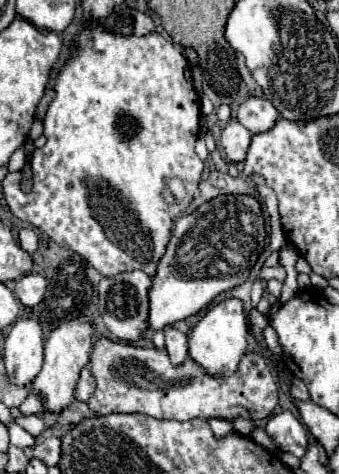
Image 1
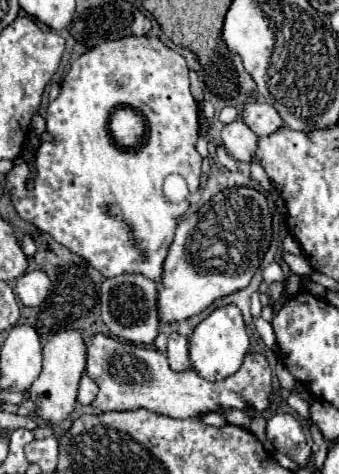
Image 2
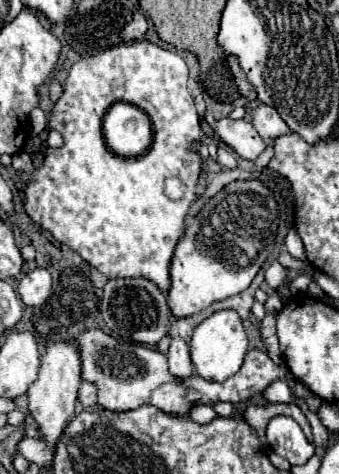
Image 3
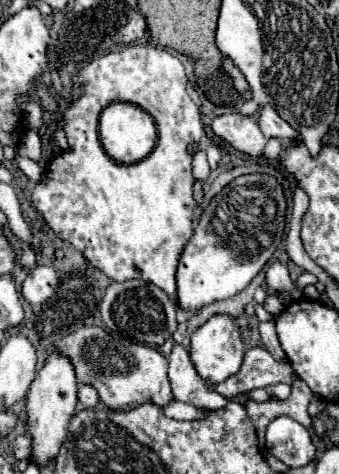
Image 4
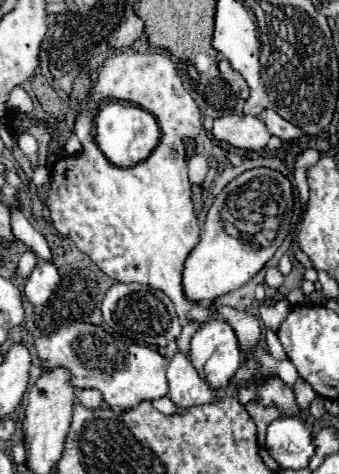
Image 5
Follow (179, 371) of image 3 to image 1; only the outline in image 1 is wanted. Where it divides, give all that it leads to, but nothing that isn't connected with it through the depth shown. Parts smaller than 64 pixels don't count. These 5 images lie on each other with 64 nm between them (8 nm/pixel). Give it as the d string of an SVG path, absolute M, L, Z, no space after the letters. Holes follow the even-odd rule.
M176 328L166 330L166 350L168 350L172 366L180 366L188 358L188 340L186 340L186 334L182 334Z

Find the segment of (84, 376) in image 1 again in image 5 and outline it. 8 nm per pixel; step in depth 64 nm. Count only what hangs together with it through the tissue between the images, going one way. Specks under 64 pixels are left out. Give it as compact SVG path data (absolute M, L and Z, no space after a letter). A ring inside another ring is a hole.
M76 390L76 398L80 400L82 406L96 410L102 404L102 394L98 390Z

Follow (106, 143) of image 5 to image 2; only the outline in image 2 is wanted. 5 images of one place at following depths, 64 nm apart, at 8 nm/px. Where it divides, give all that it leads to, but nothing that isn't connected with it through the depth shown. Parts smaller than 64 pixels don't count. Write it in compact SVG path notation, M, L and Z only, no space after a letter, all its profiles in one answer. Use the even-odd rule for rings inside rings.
M118 106L110 114L108 130L110 130L110 136L116 146L136 148L136 146L140 146L140 142L146 134L146 124L138 110L128 108L128 106Z

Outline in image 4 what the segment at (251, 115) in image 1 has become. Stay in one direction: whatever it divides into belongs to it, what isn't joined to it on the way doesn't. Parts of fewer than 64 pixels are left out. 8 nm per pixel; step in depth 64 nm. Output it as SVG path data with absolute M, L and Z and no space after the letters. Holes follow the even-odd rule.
M272 106L260 108L258 124L260 124L264 136L268 136L268 138L280 138L280 140L288 138L288 140L292 140L292 138L298 136L298 132L286 120L282 120Z

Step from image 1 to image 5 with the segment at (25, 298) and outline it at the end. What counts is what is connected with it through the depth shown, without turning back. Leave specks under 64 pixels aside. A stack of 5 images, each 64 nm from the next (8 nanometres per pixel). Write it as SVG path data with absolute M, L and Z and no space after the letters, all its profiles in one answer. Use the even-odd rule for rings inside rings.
M40 262L30 274L30 278L26 280L24 294L32 306L41 307L54 296L58 282L60 282L60 276L56 266L50 262Z

